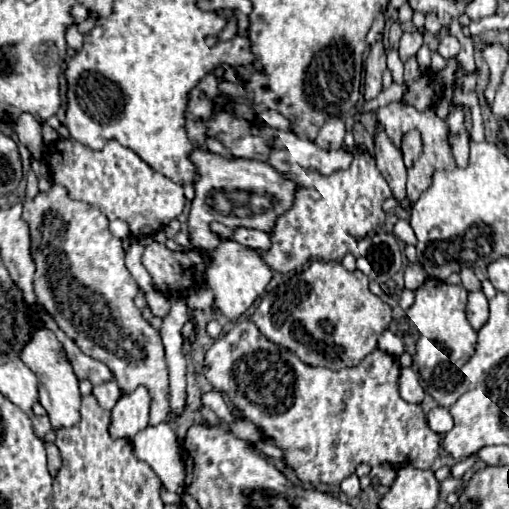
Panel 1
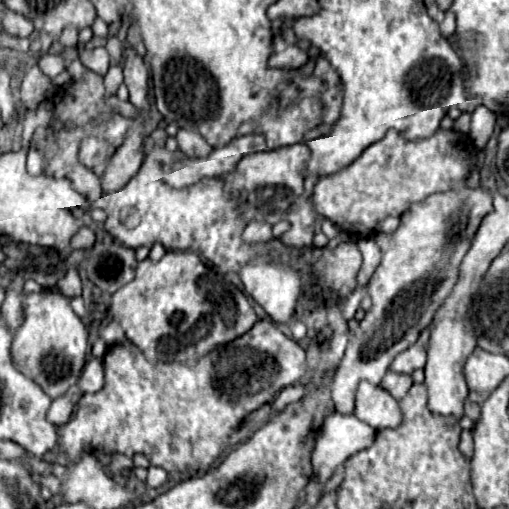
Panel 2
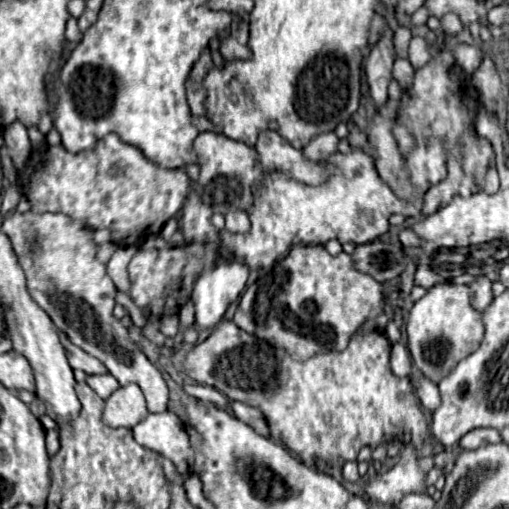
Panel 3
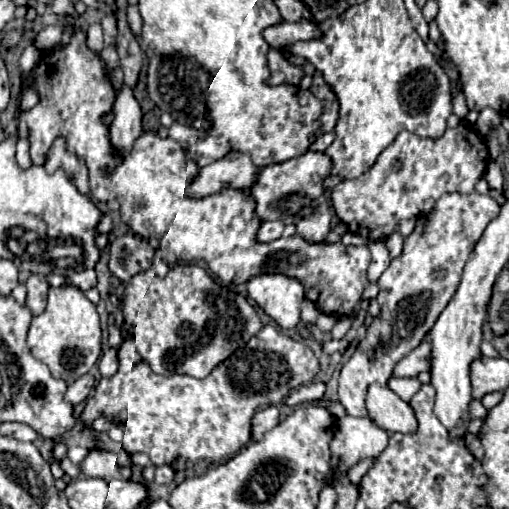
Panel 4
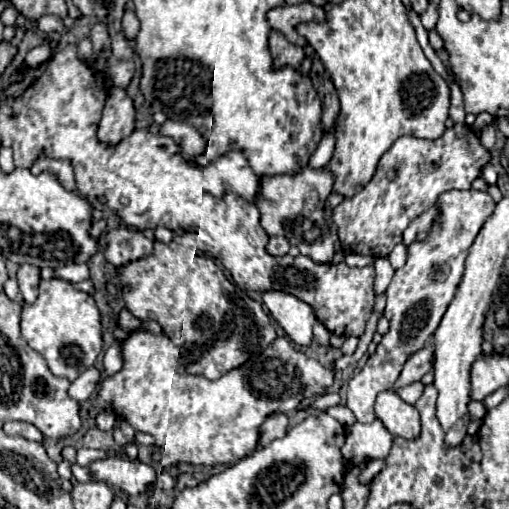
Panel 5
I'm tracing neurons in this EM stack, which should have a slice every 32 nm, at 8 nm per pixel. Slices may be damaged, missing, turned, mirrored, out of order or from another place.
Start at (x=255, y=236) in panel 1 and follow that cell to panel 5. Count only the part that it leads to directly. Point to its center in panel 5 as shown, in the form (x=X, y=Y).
(x=277, y=246)

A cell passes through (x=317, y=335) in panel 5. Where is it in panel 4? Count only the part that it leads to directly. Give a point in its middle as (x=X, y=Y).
(x=308, y=311)

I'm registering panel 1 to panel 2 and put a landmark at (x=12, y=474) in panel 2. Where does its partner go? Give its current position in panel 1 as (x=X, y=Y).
(x=482, y=478)

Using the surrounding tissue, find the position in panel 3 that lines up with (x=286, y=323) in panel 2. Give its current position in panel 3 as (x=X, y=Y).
(x=204, y=326)

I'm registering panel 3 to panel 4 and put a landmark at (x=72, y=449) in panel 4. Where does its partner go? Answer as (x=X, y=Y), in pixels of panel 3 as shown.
(x=427, y=460)

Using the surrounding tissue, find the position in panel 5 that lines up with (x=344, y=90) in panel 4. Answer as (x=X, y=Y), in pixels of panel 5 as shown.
(x=342, y=84)

